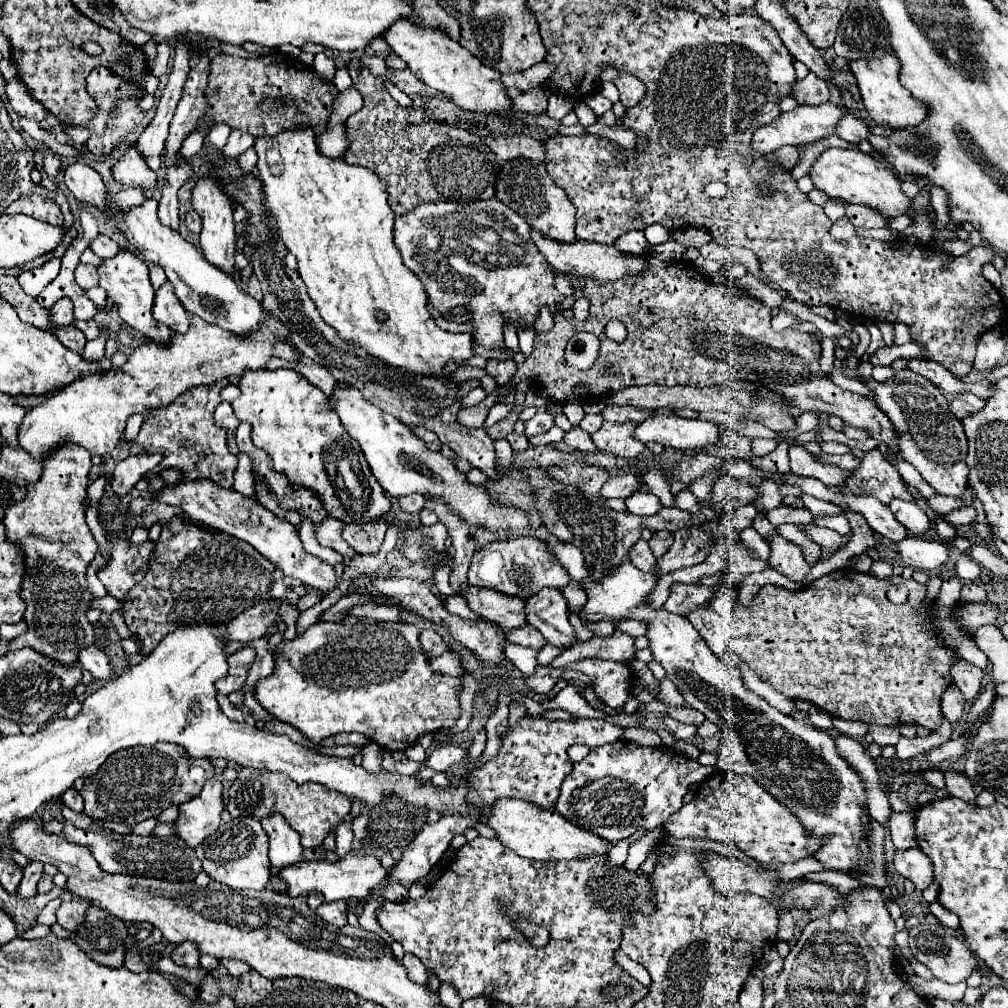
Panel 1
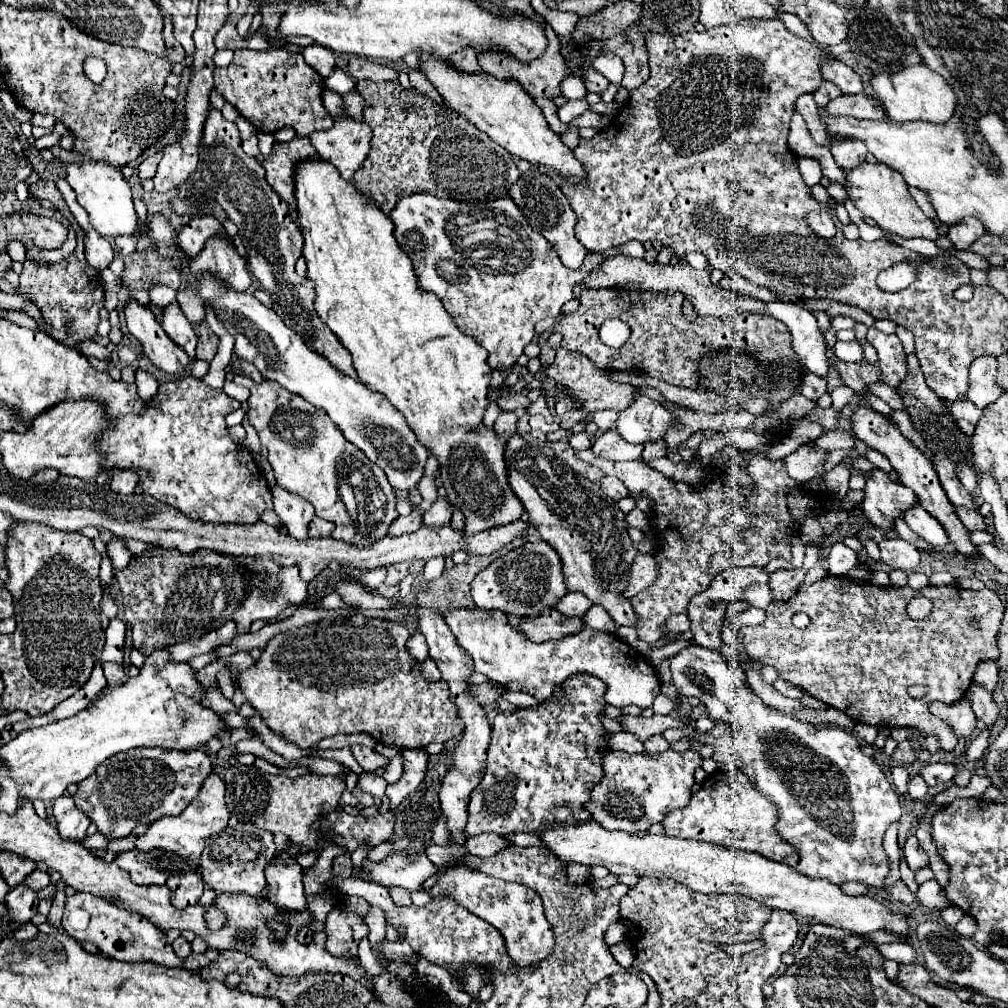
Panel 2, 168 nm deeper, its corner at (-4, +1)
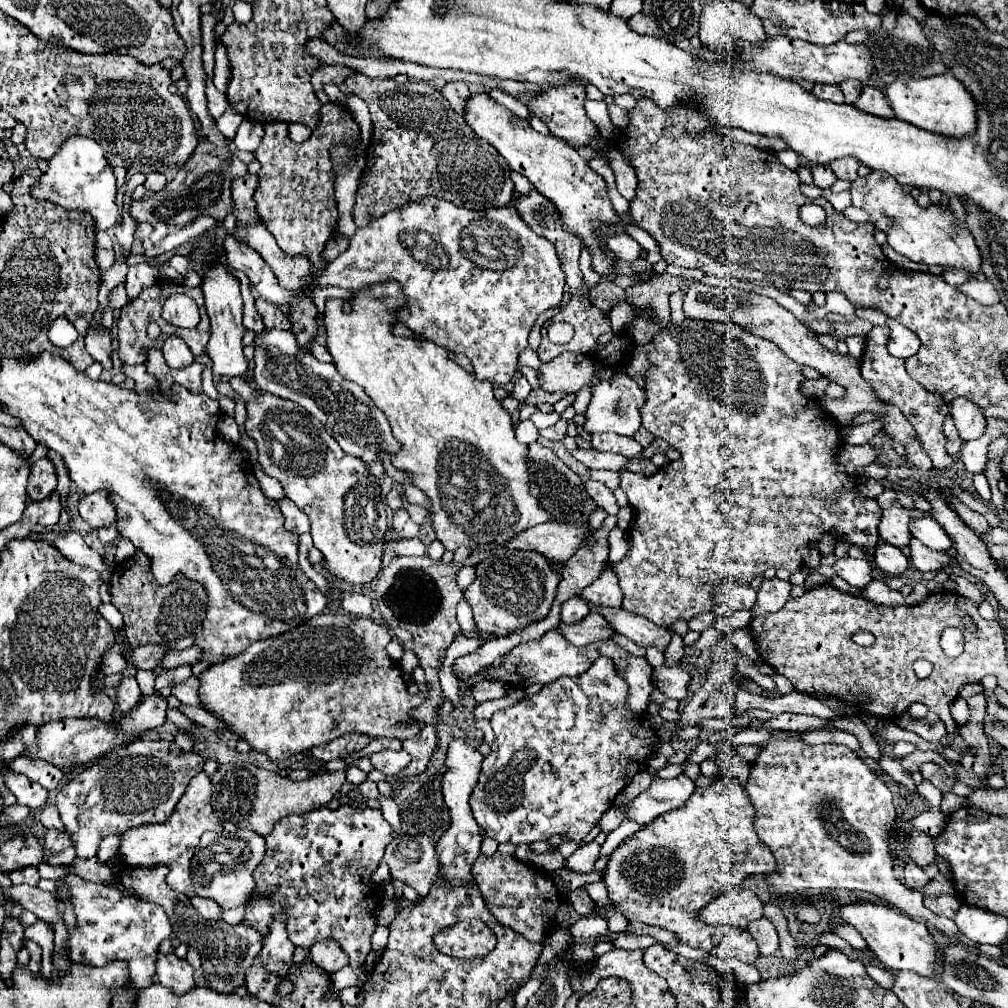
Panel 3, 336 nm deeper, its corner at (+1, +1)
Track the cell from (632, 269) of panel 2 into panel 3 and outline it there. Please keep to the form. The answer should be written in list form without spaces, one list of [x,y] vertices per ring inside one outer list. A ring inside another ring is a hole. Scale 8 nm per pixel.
[[[694,284],[690,288],[684,290],[684,312],[688,318],[698,318],[698,320],[710,320],[710,322],[722,322],[722,320],[730,320],[740,324],[744,330],[766,338],[770,342],[774,342],[776,346],[780,346],[780,350],[784,354],[788,354],[788,358],[792,358],[794,362],[800,362],[802,366],[812,366],[820,376],[828,378],[830,382],[842,386],[846,390],[844,398],[836,398],[824,400],[824,408],[828,410],[828,414],[844,424],[844,426],[852,426],[854,418],[862,412],[872,412],[878,418],[886,416],[886,408],[884,402],[874,394],[874,388],[868,380],[864,380],[860,376],[860,364],[856,358],[852,358],[850,354],[834,354],[830,352],[826,346],[822,346],[818,342],[818,334],[812,332],[804,322],[800,322],[790,310],[782,308],[776,300],[754,294],[754,292],[746,292],[746,290],[738,290],[738,288],[714,288],[714,286],[706,286],[706,284]]]

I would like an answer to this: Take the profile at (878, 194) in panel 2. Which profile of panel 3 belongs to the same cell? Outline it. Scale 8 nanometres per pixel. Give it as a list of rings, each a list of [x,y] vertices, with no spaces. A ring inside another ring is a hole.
[[[870,172],[868,176],[864,178],[858,178],[852,182],[850,186],[850,196],[852,196],[852,206],[856,208],[862,208],[870,214],[872,218],[872,224],[882,230],[886,236],[888,236],[888,244],[900,252],[902,256],[914,260],[914,262],[920,262],[920,264],[926,264],[926,266],[942,266],[942,268],[956,268],[956,270],[964,270],[968,276],[978,276],[982,272],[980,264],[982,264],[982,258],[980,258],[980,250],[974,242],[974,236],[970,234],[970,230],[964,230],[956,224],[956,216],[952,210],[942,210],[940,204],[930,204],[928,208],[920,208],[918,202],[906,194],[902,190],[902,186],[886,172]]]

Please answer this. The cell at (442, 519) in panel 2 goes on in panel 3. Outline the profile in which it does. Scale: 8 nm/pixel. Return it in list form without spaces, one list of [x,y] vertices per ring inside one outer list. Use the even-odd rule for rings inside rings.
[[[406,504],[406,510],[408,510],[410,518],[412,518],[416,524],[426,524],[426,522],[428,522],[428,508]]]

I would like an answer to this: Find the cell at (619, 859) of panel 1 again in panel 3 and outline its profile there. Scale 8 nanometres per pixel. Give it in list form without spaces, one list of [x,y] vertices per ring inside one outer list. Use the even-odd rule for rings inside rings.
[[[590,842],[586,846],[582,846],[580,850],[576,850],[568,860],[566,860],[566,866],[574,872],[590,872],[596,858],[598,858],[598,852],[600,852],[600,844],[598,842]]]

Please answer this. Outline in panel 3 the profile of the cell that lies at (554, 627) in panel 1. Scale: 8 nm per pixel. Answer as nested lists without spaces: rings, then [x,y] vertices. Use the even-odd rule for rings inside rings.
[[[572,598],[568,602],[562,604],[562,622],[564,624],[576,624],[580,622],[586,614],[588,614],[588,606],[584,606],[584,602],[580,602],[578,598]]]

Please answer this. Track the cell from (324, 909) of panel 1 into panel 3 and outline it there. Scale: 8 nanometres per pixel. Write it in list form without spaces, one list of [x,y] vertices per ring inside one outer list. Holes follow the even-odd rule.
[[[316,942],[316,946],[308,952],[308,960],[326,974],[334,974],[336,970],[348,966],[348,958],[344,958],[344,952],[334,942]]]

